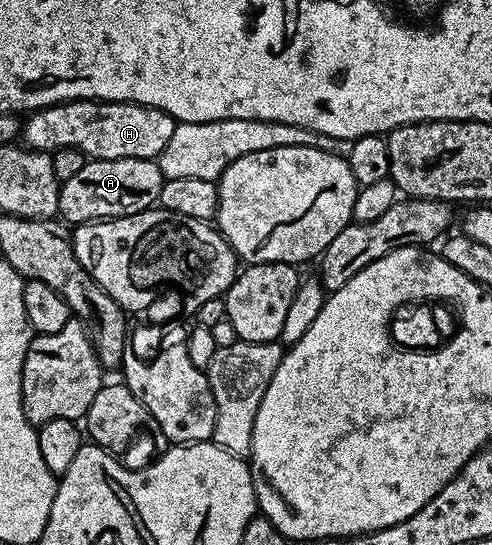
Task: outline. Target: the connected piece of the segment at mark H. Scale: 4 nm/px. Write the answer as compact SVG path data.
M77 99L71 103L57 103L51 107L42 107L38 111L29 112L21 124L20 135L25 146L29 147L31 151L53 153L65 147L71 147L86 154L87 160L157 160L164 145L168 145L175 126L173 117L158 107L145 107L139 103L100 103L97 99Z

